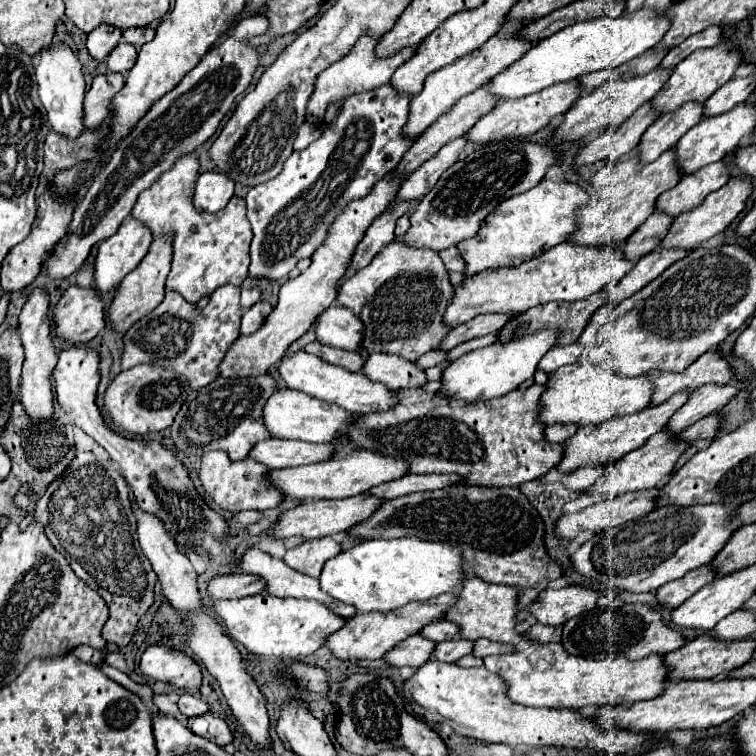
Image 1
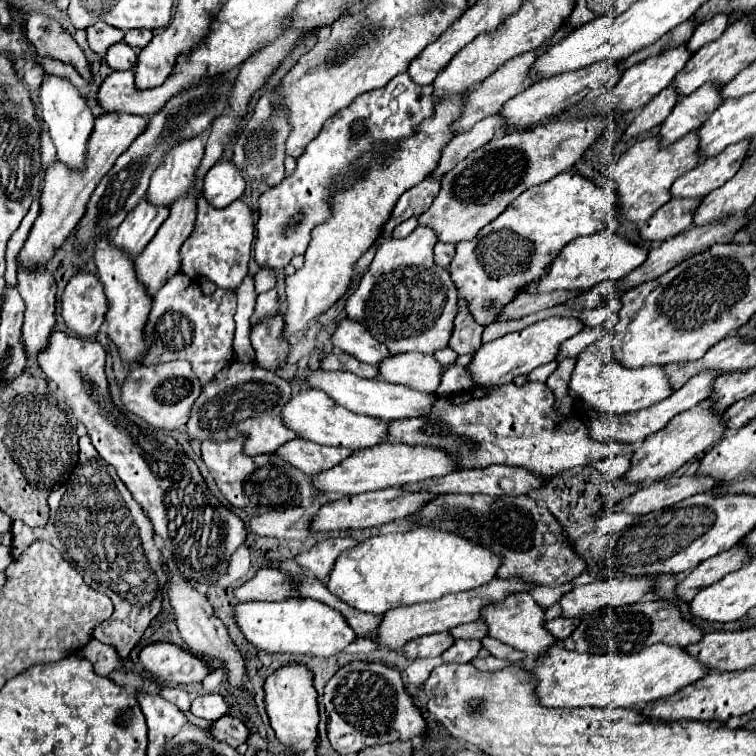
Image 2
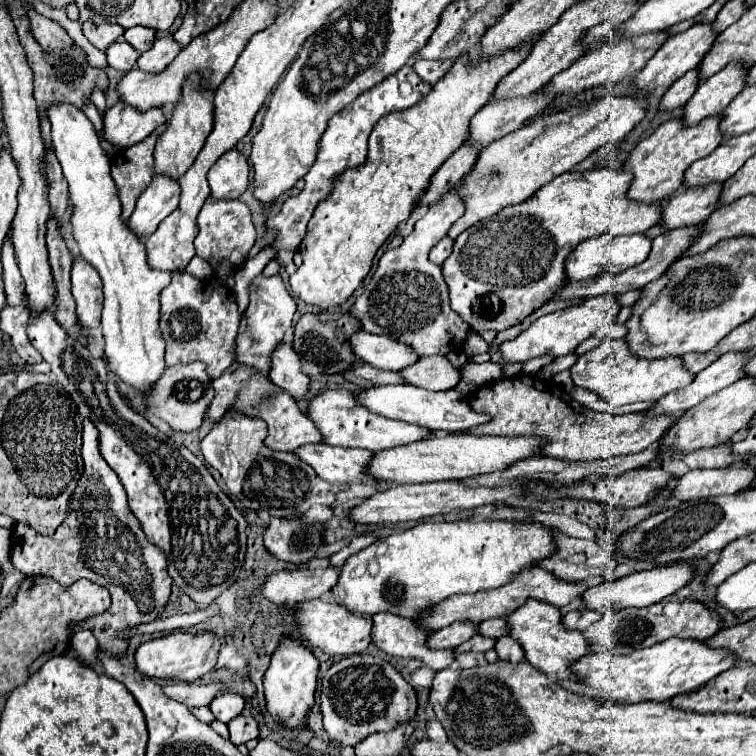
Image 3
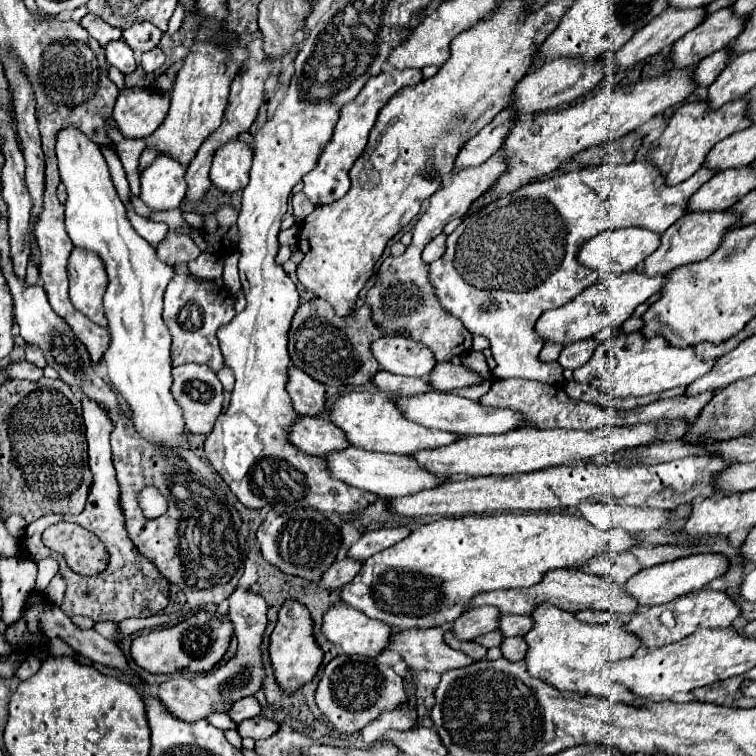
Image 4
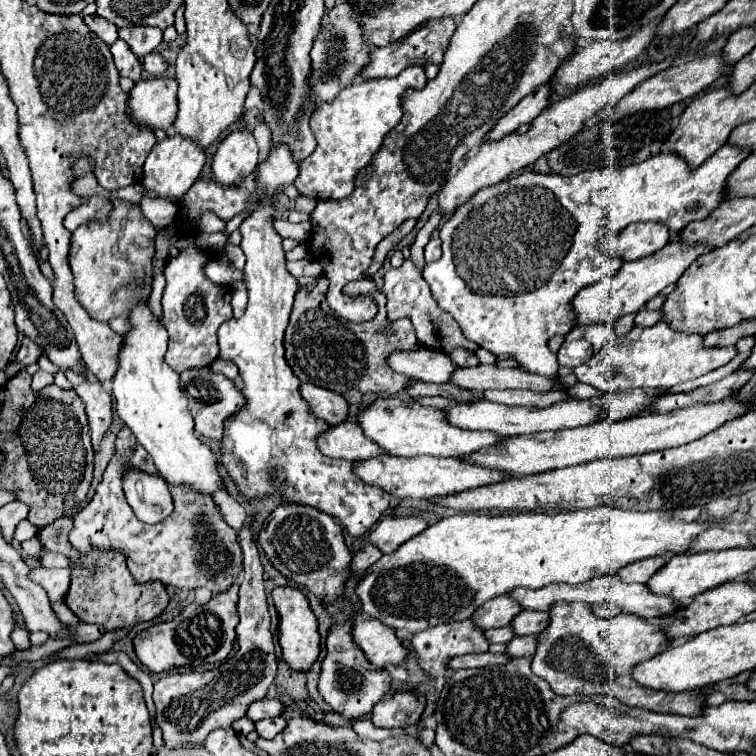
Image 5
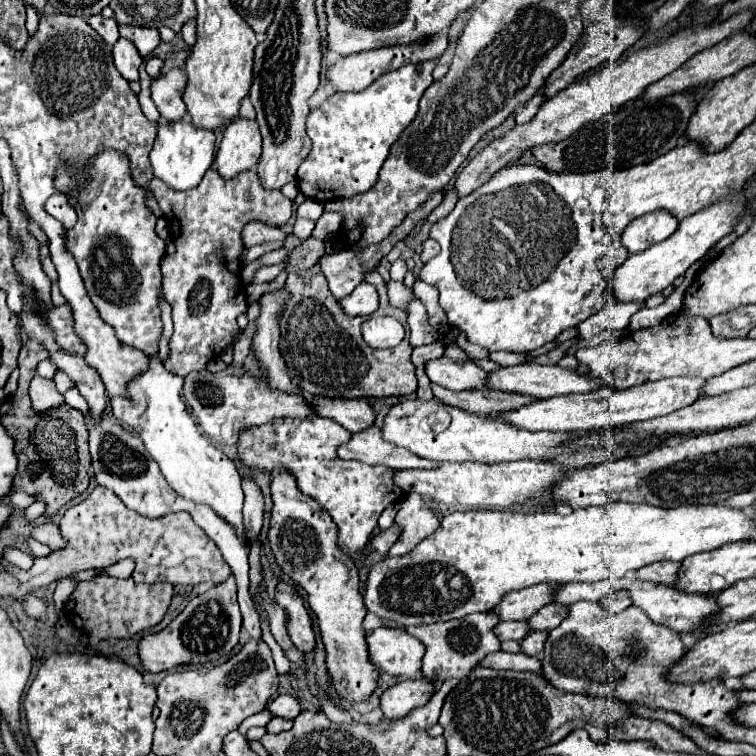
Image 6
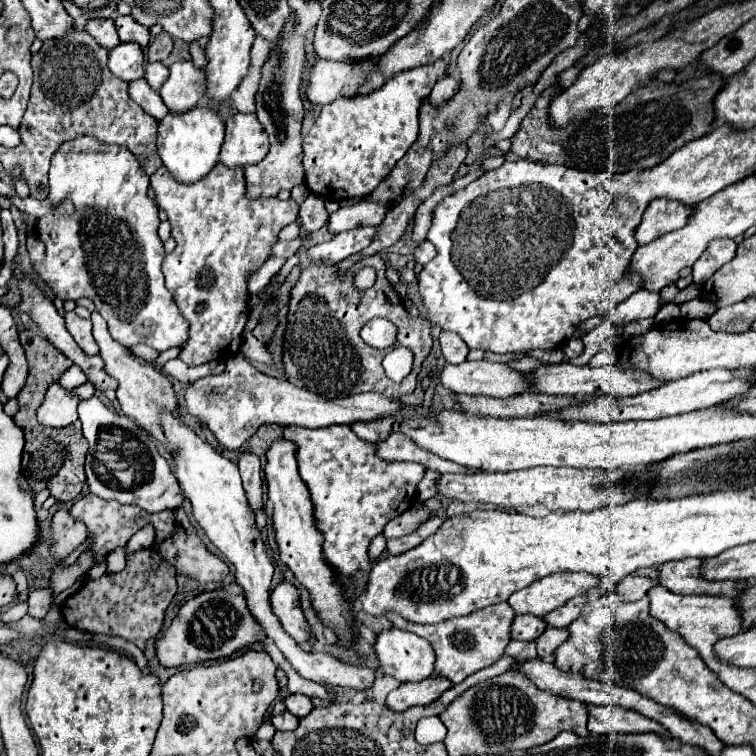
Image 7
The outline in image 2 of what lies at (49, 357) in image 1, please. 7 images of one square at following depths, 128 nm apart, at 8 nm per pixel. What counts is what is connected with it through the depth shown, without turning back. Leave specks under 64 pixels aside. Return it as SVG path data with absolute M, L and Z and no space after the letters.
M36 268L32 272L18 272L16 288L26 304L22 338L26 356L28 360L32 360L38 358L44 348L48 348L48 340L56 326L56 282L44 268Z

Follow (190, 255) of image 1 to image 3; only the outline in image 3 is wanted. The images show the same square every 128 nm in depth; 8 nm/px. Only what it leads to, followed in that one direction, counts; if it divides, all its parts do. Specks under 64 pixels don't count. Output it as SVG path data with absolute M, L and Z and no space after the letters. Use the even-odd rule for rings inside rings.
M196 74L188 76L188 82L184 82L184 94L180 102L176 104L172 118L168 120L168 124L164 124L158 136L158 144L154 150L154 172L156 174L178 180L194 164L208 134L212 132L212 108L214 108L212 100L204 98L204 86L200 82L200 76ZM206 200L198 214L197 224L199 233L194 240L196 256L212 266L220 282L228 280L246 262L248 252L252 250L256 240L250 208L240 200Z

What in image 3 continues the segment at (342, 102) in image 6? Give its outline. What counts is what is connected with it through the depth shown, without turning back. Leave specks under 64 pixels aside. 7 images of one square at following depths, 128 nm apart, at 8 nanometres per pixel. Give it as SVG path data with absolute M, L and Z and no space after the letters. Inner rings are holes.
M406 64L400 72L392 74L390 80L384 80L384 84L378 84L376 88L360 94L352 104L348 104L348 108L344 108L344 112L338 112L336 116L332 116L332 120L328 120L328 128L322 134L322 138L318 140L316 160L314 160L312 168L308 170L308 174L304 176L304 182L306 182L304 188L300 190L298 196L288 196L284 200L284 204L280 206L280 212L270 216L264 224L266 230L276 230L276 238L270 244L276 252L280 252L280 250L288 250L292 254L298 252L298 248L300 248L300 244L306 236L306 224L312 218L312 212L314 212L316 204L320 200L324 200L324 196L328 196L332 176L336 176L338 172L342 172L348 166L358 166L358 164L364 162L366 142L368 142L368 136L370 136L372 128L376 126L376 122L382 116L388 116L392 112L412 108L430 90L432 90L432 86L424 84L424 80L420 80L416 76L414 68L410 64ZM406 84L410 86L410 90L402 90Z

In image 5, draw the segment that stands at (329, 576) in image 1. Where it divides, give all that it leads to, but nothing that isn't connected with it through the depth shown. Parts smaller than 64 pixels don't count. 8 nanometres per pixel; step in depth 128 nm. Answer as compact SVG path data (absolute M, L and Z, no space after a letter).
M598 506L598 508L592 508L592 510L574 510L574 512L558 512L558 514L546 514L546 512L518 512L518 514L500 514L500 516L486 516L486 514L476 514L476 512L470 512L470 514L456 514L456 516L450 516L450 518L442 518L440 522L428 526L424 532L420 532L418 536L414 536L412 540L404 542L396 552L392 554L384 554L376 564L372 564L372 568L368 568L368 572L362 576L362 580L358 582L356 586L356 596L362 604L362 612L374 616L376 620L384 622L386 626L390 628L406 628L410 630L412 634L416 632L424 632L432 626L438 626L438 624L444 624L444 622L460 622L460 620L468 620L472 616L472 612L482 606L486 600L494 598L494 596L500 596L500 594L506 594L518 586L524 586L524 588L542 588L546 584L552 584L552 582L568 582L568 584L580 584L584 580L590 580L594 576L602 576L602 574L616 574L618 568L622 568L624 564L628 562L634 562L634 560L642 560L642 558L648 558L648 556L656 556L660 552L674 552L674 554L680 554L688 548L690 540L694 536L698 536L698 532L706 530L708 526L706 524L698 524L698 522L674 522L670 520L668 512L630 512L630 510L620 510L620 508L612 508L612 506Z

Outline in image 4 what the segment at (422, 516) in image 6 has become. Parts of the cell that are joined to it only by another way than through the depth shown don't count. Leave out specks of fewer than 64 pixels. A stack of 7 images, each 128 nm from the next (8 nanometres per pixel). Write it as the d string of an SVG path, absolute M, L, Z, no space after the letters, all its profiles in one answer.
M380 528L380 530L364 532L362 538L348 548L348 554L346 556L362 562L368 556L372 556L372 554L376 554L376 552L380 552L384 548L390 548L392 544L400 542L408 534L410 534L408 528Z

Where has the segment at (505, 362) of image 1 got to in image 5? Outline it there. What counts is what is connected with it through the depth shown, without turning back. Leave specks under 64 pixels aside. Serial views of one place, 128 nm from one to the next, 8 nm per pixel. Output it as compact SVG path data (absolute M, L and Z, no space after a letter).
M672 238L666 248L660 252L646 256L644 260L636 262L624 262L622 268L608 276L598 280L596 284L590 284L582 288L574 300L572 300L572 310L576 312L576 326L580 324L614 324L626 314L636 314L644 304L658 296L668 284L674 284L684 270L704 252L704 246L682 246L678 238Z

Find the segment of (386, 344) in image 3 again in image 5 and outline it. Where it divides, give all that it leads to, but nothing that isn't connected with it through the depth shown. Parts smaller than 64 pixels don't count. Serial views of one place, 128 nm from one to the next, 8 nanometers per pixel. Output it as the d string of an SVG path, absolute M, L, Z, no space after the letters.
M424 346L406 352L394 350L392 354L388 354L386 364L394 372L404 374L408 378L422 382L440 382L440 384L448 382L452 370L456 368L456 364L448 356L436 350L428 350Z

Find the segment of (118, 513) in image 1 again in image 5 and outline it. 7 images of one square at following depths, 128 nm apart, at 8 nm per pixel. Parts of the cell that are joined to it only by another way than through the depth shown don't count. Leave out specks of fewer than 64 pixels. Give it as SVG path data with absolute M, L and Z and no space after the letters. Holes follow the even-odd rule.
M66 372L66 376L68 376L72 388L76 390L76 394L86 404L92 446L98 452L100 442L112 424L112 396L108 392L104 392L104 388L98 380L86 380L84 376L80 376L76 372ZM64 516L54 520L52 524L46 524L38 530L38 538L46 550L61 549L66 551L66 556L72 562L72 580L70 580L70 590L68 590L68 600L66 606L82 620L82 622L92 622L92 624L102 624L108 632L116 628L128 628L146 620L152 620L158 616L166 604L168 604L168 592L166 586L160 580L138 584L134 576L130 574L126 566L126 556L118 550L99 550L94 548L86 556L82 552L76 552L76 548L69 543L68 535L74 524L74 516ZM59 534L59 535L56 535ZM58 539L58 540L54 540ZM92 568L98 568L92 572Z

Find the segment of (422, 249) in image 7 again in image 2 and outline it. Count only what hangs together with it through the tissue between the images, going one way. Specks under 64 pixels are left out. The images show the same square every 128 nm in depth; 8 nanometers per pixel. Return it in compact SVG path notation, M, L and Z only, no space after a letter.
M438 242L434 246L434 260L436 260L438 266L448 268L450 262L452 262L452 258L454 258L454 244L440 244Z

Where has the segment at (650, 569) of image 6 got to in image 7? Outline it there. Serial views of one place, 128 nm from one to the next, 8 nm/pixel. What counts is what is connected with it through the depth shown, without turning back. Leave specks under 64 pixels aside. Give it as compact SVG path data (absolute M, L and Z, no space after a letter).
M678 560L658 566L658 582L676 594L724 594L736 598L746 582L708 582L700 578L702 560Z

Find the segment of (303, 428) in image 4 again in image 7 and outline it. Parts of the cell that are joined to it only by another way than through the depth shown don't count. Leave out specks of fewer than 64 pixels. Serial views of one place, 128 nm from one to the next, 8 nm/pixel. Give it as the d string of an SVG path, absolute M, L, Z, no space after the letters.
M394 428L386 440L376 442L374 448L376 448L376 456L380 460L388 460L388 462L418 462L426 470L438 470L442 474L444 472L472 472L472 470L452 464L448 460L440 460L438 456L424 452L422 448L416 448L398 428Z

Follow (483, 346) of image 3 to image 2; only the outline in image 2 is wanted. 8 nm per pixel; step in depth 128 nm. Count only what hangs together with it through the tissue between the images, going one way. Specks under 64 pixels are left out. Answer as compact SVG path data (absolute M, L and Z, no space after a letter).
M458 298L458 313L456 316L456 328L450 338L450 348L456 354L470 354L480 348L484 326L474 320L474 316L468 310L468 302L464 298Z

